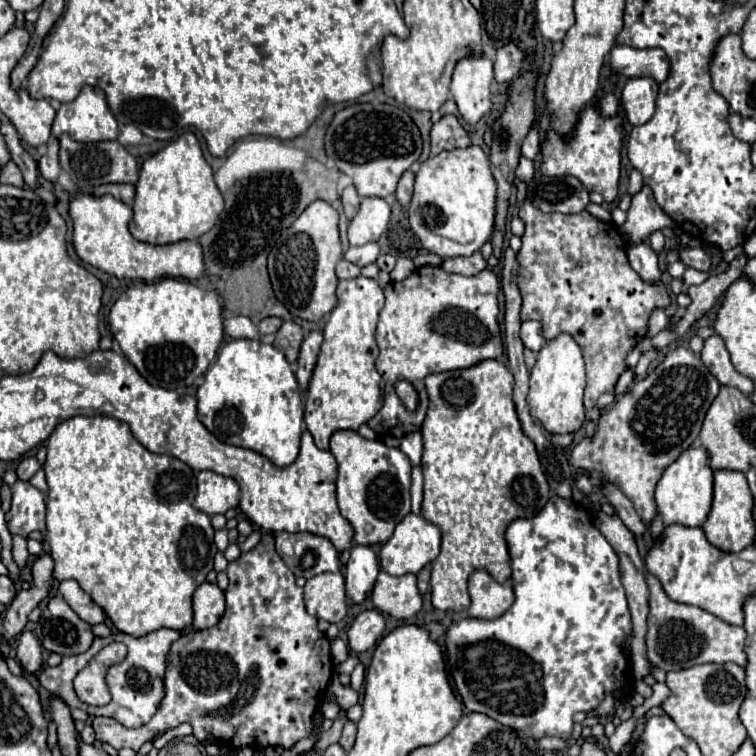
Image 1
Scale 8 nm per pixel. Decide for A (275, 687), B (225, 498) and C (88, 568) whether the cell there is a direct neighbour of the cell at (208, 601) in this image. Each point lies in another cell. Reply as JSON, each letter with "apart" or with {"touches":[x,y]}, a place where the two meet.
{"A":{"touches":[219,618]},"B":"apart","C":{"touches":[191,601]}}

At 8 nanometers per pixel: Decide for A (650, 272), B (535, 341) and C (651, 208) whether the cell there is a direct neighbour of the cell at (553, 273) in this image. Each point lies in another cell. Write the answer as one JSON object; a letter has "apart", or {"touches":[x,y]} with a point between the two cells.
{"A":{"touches":[635,270]},"B":{"touches":[541,326]},"C":{"touches":[622,234]}}

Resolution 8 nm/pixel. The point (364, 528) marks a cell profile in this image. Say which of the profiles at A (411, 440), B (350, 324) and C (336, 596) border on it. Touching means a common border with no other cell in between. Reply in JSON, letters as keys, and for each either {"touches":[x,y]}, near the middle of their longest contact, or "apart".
{"A":{"touches":[405,455]},"B":{"touches":[336,431]},"C":"apart"}

